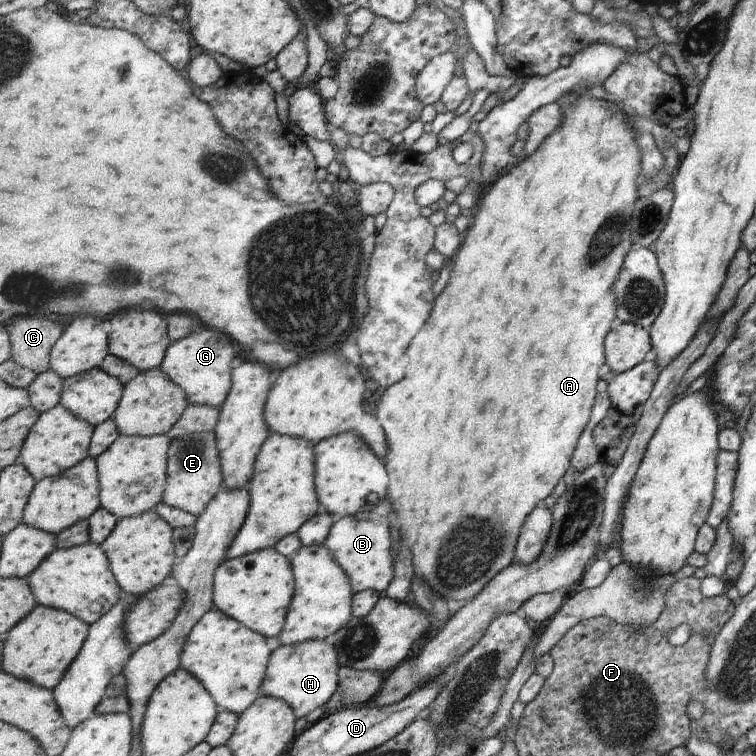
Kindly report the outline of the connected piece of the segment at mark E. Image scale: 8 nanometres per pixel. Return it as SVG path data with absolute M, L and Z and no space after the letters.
M190 405L179 423L169 432L173 440L168 451L168 482L164 501L171 507L201 516L222 490L222 474L218 438L214 434L220 420L220 410L211 406Z

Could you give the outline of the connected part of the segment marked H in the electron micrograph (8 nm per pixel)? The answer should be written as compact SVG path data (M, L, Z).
M316 639L299 645L281 645L274 650L263 682L263 696L282 699L294 708L297 718L326 706L338 692L338 652L326 641Z

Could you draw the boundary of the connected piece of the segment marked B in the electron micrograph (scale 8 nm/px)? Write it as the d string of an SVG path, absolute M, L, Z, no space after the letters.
M363 512L354 516L341 517L331 528L324 546L334 560L346 572L354 590L352 610L354 618L366 618L380 600L380 592L387 591L394 582L394 563L391 558L391 534L388 520L382 520L373 512Z

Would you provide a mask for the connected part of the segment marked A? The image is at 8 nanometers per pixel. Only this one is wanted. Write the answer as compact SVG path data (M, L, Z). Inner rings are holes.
M581 89L580 95L577 97L574 104L568 102L561 102L562 110L564 113L563 125L557 132L552 136L549 136L542 144L541 147L533 155L525 156L525 160L522 164L517 167L508 168L502 173L498 179L494 180L491 184L491 189L481 201L478 202L477 206L474 207L474 213L476 219L474 220L473 226L466 231L464 243L457 251L455 260L455 270L451 274L451 282L449 286L443 290L443 294L439 294L434 301L435 310L431 312L431 322L427 322L427 326L423 326L423 330L419 330L419 334L415 336L415 342L411 342L411 364L407 366L407 378L391 388L387 388L387 392L383 393L383 398L379 402L379 412L377 412L377 418L379 422L383 422L383 430L387 430L387 442L391 442L391 450L387 450L387 470L391 470L391 494L389 494L389 502L397 514L397 528L399 532L403 534L401 536L401 544L403 544L410 552L413 552L412 556L414 560L414 568L416 576L424 583L427 584L434 592L437 592L442 598L446 600L466 600L473 601L490 583L498 577L503 570L506 570L515 562L516 551L518 548L518 541L522 534L523 526L526 525L527 518L534 513L534 509L538 508L539 502L543 502L545 498L549 498L551 494L554 494L556 487L562 482L567 468L571 465L571 456L575 452L575 446L581 439L581 434L585 431L585 426L589 424L589 418L591 418L591 408L595 404L598 398L597 393L597 382L601 379L599 376L599 370L601 366L606 364L606 344L607 334L611 332L613 328L613 322L615 322L615 312L618 312L618 300L617 295L613 294L614 285L618 282L619 274L623 269L626 262L626 257L629 252L634 248L631 239L631 220L633 219L634 207L639 200L639 188L642 180L642 150L638 146L638 135L630 122L630 119L626 116L625 108L621 108L623 105L619 100L609 103L600 99L595 99L594 96L589 94L589 89Z

